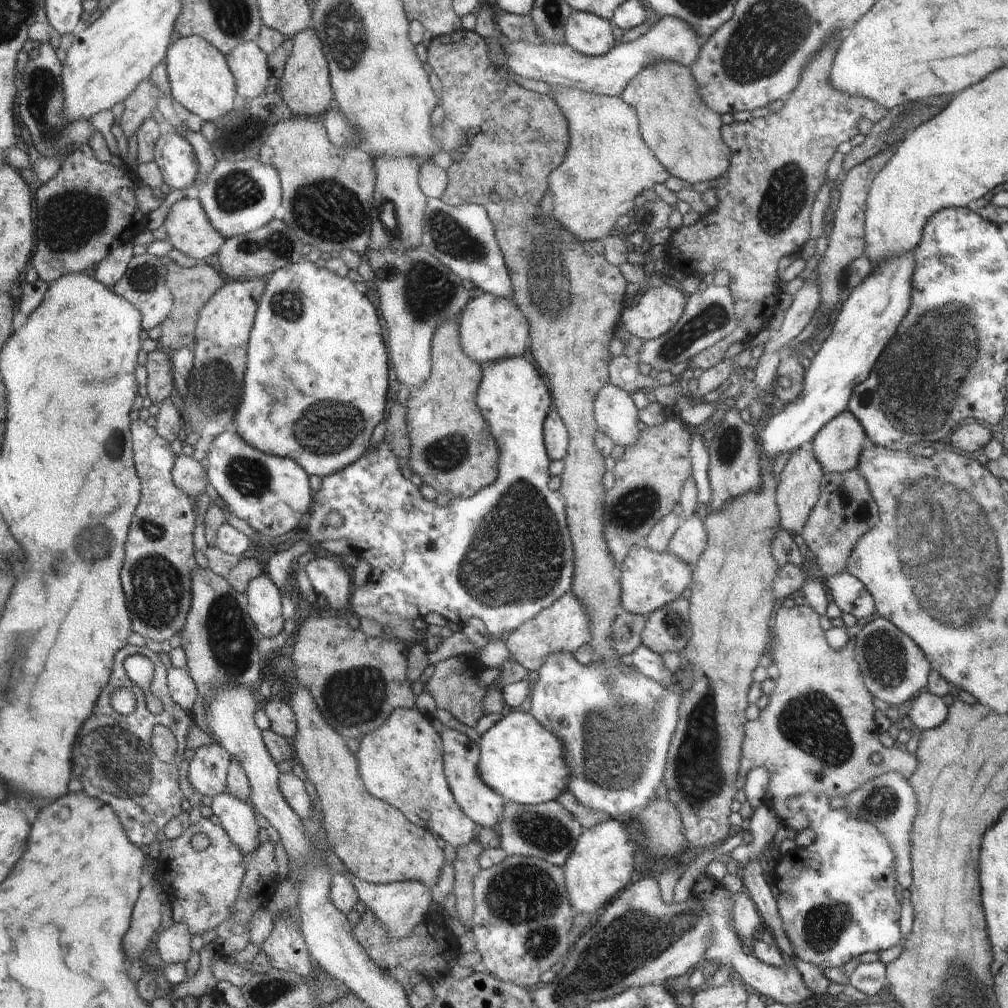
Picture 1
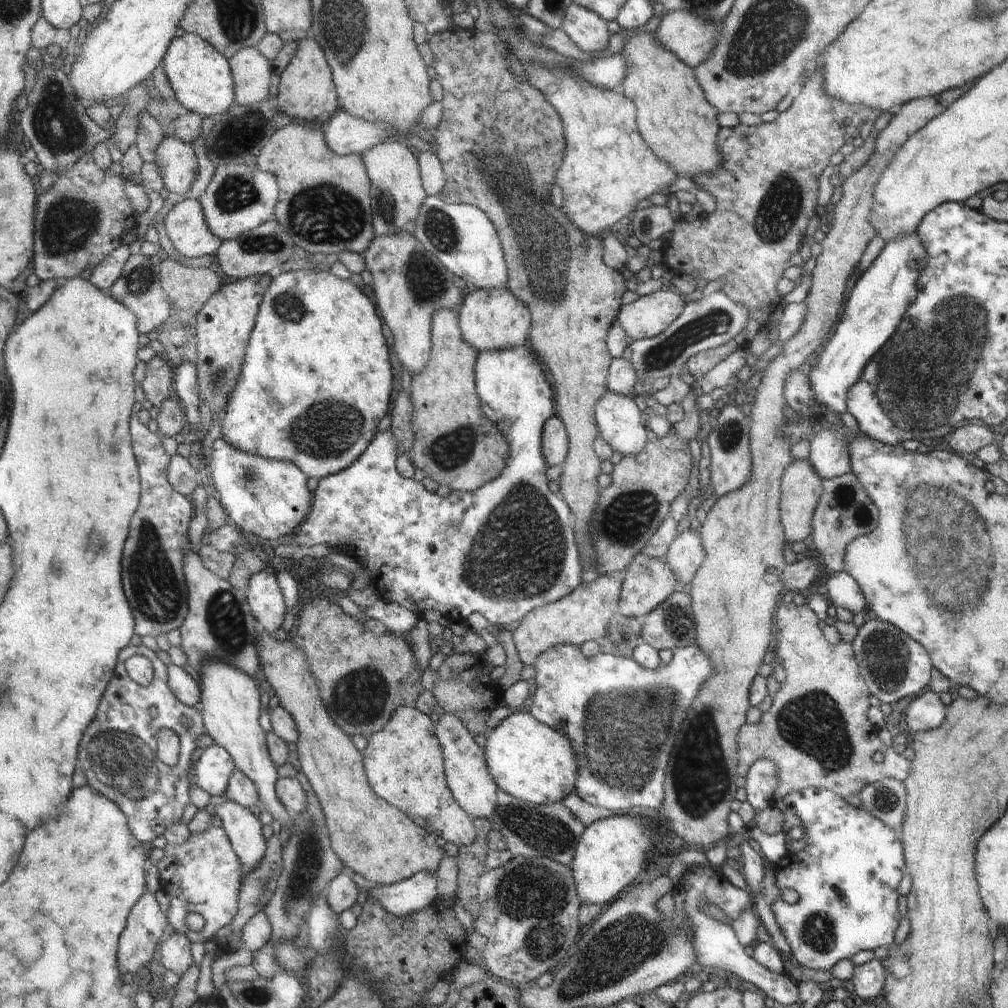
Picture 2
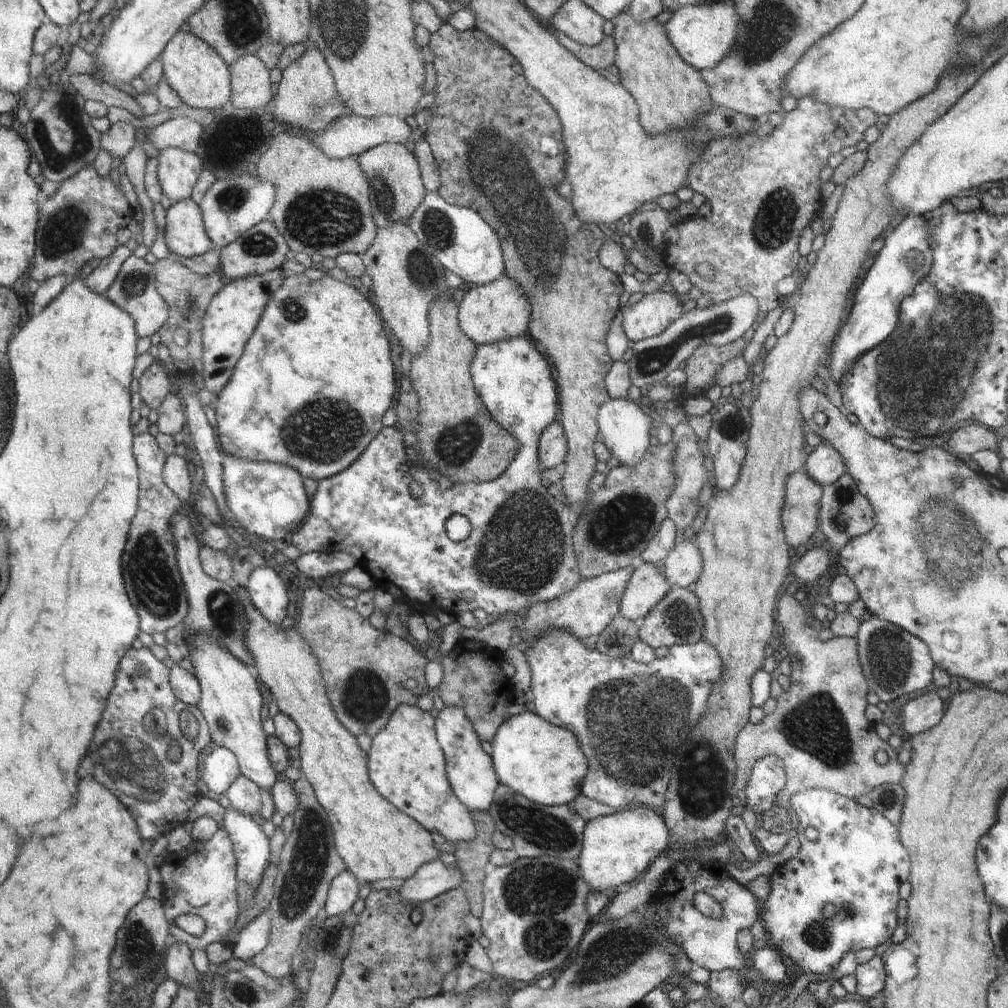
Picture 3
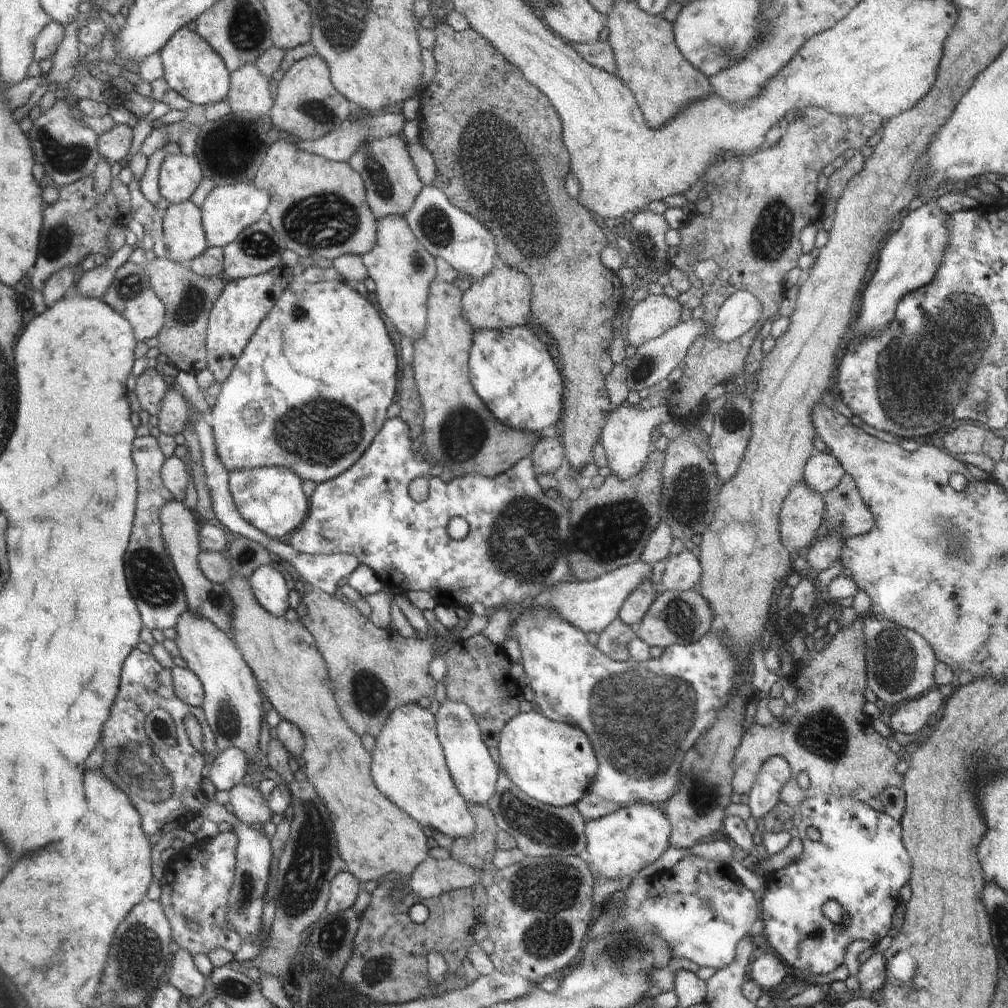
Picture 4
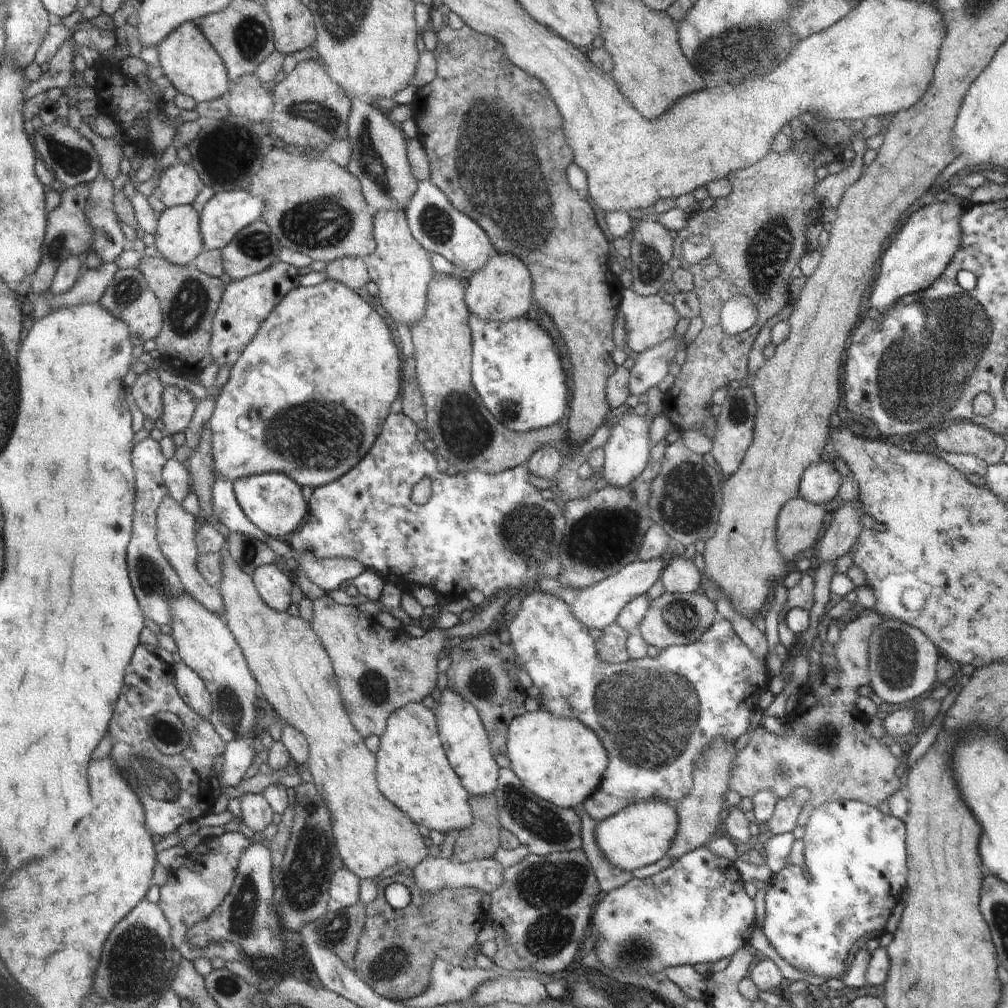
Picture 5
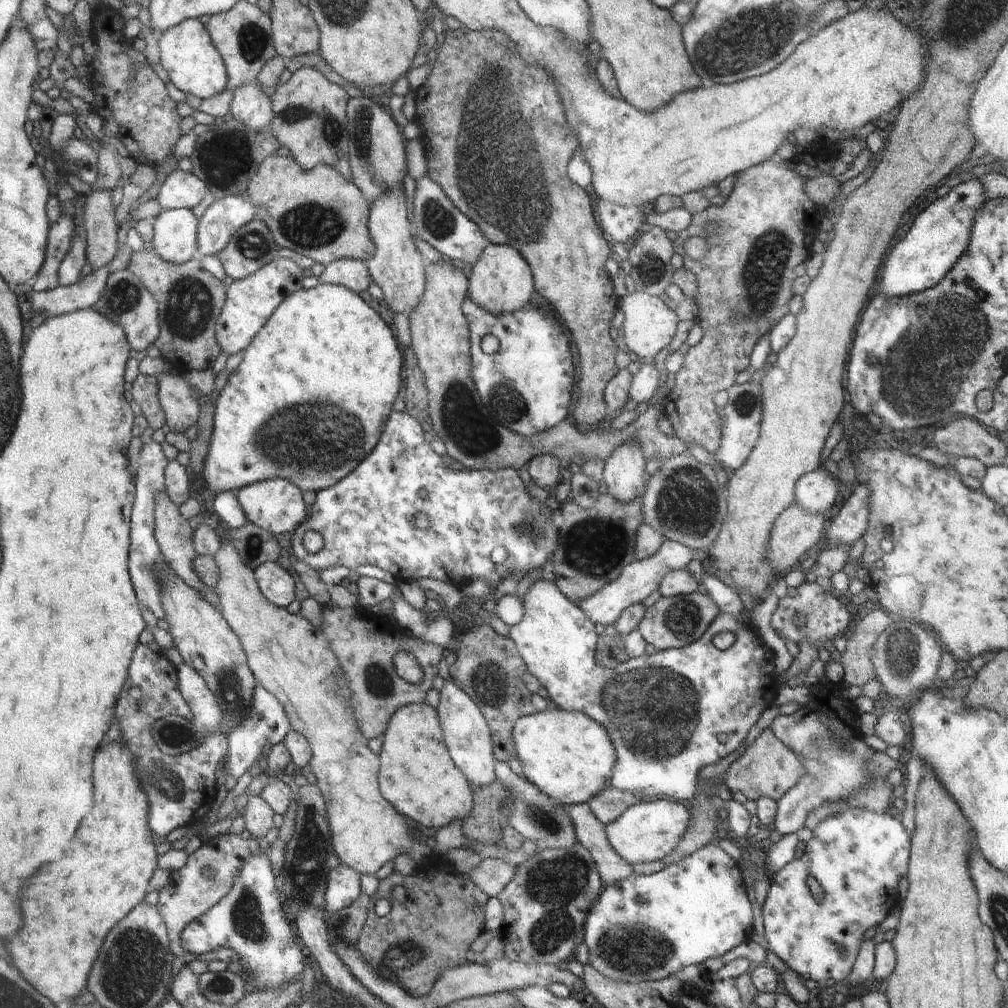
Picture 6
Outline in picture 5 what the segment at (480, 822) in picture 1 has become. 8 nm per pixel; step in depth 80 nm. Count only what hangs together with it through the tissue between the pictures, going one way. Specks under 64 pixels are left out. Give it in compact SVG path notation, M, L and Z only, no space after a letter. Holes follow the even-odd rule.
M447 687L441 692L440 700L435 706L440 740L448 754L449 763L459 774L463 785L470 795L485 795L497 788L499 766L494 761L490 747L488 731L477 708L462 694Z

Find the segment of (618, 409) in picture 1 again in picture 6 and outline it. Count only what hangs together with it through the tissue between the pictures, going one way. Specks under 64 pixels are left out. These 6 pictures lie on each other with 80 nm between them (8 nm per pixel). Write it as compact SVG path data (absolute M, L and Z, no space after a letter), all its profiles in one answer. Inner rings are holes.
M637 441L620 445L605 460L603 468L603 480L607 486L607 492L615 499L621 500L622 503L631 503L634 499L642 495L645 490L647 473L644 471L645 466L644 451L641 450L641 444Z

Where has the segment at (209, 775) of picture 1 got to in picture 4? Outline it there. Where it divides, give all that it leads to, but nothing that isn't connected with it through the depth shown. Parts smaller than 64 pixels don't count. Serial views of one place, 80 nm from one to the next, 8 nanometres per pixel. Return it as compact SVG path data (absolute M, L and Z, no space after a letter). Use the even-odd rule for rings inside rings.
M223 747L212 763L208 779L218 791L230 791L230 788L246 780L246 760L244 752L234 747Z

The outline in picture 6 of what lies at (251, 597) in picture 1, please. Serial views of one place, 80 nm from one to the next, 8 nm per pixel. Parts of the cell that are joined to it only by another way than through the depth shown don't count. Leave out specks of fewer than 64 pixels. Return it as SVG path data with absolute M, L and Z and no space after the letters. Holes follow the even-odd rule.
M264 562L256 568L262 594L277 607L286 608L294 600L294 580L278 563Z

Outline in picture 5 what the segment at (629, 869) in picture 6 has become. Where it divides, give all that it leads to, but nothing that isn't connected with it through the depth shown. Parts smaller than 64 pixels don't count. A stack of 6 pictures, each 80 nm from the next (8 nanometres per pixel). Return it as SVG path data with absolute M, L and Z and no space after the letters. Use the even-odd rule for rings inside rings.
M576 809L576 811L581 820L582 850L586 854L586 858L592 863L594 874L597 875L597 881L602 892L605 894L624 886L633 877L630 871L620 870L604 858L604 854L600 852L600 848L596 844L596 836L594 836L596 821L592 820L592 817L584 809Z

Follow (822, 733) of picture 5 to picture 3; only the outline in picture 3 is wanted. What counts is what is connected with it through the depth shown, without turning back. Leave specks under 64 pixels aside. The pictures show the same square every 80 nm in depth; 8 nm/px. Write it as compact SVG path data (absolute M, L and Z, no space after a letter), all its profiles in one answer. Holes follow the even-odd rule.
M784 592L778 602L778 624L784 631L784 652L790 658L792 672L790 673L790 689L782 690L776 698L777 706L774 712L766 714L762 722L749 723L736 740L736 756L738 760L738 790L746 789L752 766L766 756L778 756L784 762L786 784L778 792L776 804L780 808L790 809L792 794L807 789L818 788L841 796L856 799L865 796L872 787L884 782L901 784L905 777L906 766L898 760L898 750L892 748L886 741L881 740L876 732L878 722L866 714L870 710L870 686L866 682L864 671L861 669L858 654L857 638L833 637L828 641L818 640L818 632L812 630L813 614L804 609L802 604L792 595ZM878 750L888 753L888 762L878 764L874 755Z

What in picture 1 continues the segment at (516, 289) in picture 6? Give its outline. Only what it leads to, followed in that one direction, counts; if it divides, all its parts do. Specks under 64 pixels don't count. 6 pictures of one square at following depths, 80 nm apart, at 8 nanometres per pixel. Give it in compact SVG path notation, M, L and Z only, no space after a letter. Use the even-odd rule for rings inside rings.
M479 293L460 318L461 346L465 353L480 366L498 362L504 358L526 356L532 335L528 332L528 320L515 302L506 298L496 298L492 294Z

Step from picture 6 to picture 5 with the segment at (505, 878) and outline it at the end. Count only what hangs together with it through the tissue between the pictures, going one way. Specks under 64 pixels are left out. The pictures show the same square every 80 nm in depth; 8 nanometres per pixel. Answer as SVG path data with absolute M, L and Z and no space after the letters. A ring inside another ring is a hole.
M431 856L413 868L413 877L422 892L436 892L450 886L477 888L490 895L504 882L504 870L505 867L500 866L494 857L458 862Z

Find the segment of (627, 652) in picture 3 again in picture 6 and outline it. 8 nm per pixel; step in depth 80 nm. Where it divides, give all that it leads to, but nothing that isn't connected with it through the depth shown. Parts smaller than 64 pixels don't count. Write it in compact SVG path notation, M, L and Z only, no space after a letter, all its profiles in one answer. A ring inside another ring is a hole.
M614 624L607 625L597 638L596 661L608 669L630 660L625 652L624 637L615 629Z

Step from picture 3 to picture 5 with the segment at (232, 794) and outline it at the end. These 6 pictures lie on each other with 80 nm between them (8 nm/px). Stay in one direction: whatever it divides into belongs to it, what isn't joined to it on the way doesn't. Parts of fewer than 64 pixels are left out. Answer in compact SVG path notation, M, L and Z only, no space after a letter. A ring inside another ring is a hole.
M260 793L243 794L240 798L242 814L241 822L246 824L253 832L264 831L272 823L273 810L268 801Z

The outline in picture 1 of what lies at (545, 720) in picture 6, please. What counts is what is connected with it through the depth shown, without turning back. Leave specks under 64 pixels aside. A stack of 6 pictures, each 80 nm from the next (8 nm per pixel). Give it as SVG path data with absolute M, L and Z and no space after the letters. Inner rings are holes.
M505 710L503 715L481 736L480 744L478 744L481 750L478 772L480 772L482 782L497 791L505 801L518 805L538 805L555 801L566 790L566 784L570 781L570 768L564 762L564 750L562 750L560 740L554 734L550 734L546 727L542 727L530 713Z

